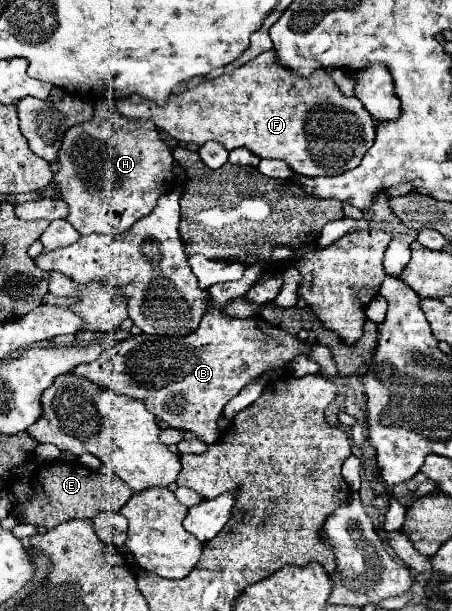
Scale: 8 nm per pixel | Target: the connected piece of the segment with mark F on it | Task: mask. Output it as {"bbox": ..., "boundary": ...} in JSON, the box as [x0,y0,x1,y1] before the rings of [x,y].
{"bbox":[115,50,375,178],"boundary":[[[275,50],[261,52],[259,56],[235,68],[233,72],[213,80],[205,80],[193,90],[169,96],[163,108],[157,108],[155,104],[139,96],[119,98],[115,100],[115,108],[125,118],[151,120],[159,130],[165,130],[175,140],[197,144],[197,146],[209,140],[217,140],[227,150],[245,146],[255,156],[283,160],[289,164],[293,172],[309,178],[337,176],[355,168],[375,138],[375,120],[357,98],[345,98],[325,70],[317,70],[309,78],[291,74],[289,70],[285,70],[275,62]]]}

